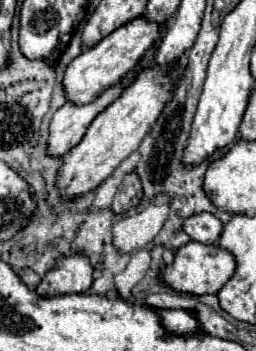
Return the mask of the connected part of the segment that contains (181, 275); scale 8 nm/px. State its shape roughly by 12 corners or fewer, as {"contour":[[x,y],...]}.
{"contour":[[189,241],[163,281],[191,295],[217,293],[235,273],[233,253]]}

